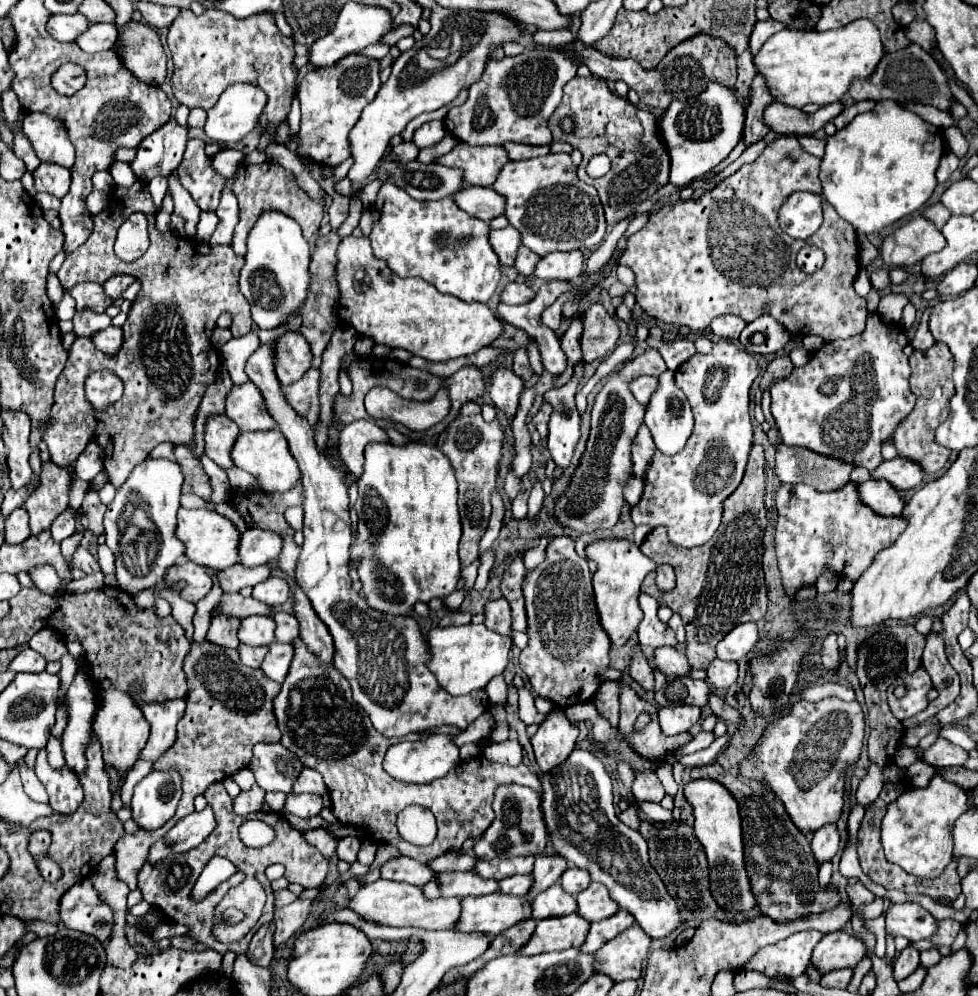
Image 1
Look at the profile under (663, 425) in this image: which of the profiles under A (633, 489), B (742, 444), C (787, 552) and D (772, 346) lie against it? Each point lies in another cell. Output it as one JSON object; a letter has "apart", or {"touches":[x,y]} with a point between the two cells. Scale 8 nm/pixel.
{"A":"apart","B":{"touches":[692,415]},"C":"apart","D":"apart"}

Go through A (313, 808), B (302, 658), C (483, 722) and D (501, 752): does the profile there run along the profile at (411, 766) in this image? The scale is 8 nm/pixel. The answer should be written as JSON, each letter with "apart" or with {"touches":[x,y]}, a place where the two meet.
{"A":"apart","B":{"touches":[409,782]},"C":{"touches":[454,742]},"D":"apart"}

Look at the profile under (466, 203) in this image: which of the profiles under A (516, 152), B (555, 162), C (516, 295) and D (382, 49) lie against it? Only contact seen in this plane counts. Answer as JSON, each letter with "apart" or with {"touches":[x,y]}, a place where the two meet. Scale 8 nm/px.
{"A":"apart","B":{"touches":[502,197]},"C":"apart","D":"apart"}

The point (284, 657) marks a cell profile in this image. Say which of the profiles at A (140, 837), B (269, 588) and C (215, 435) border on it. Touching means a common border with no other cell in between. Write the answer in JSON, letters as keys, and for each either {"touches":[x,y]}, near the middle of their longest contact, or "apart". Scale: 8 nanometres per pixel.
{"A":{"touches":[269,677]},"B":"apart","C":"apart"}

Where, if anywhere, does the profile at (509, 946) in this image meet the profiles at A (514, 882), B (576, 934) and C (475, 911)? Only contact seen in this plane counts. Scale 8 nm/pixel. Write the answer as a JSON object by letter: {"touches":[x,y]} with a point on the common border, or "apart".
{"A":"apart","B":{"touches":[529,937]},"C":{"touches":[512,926]}}

